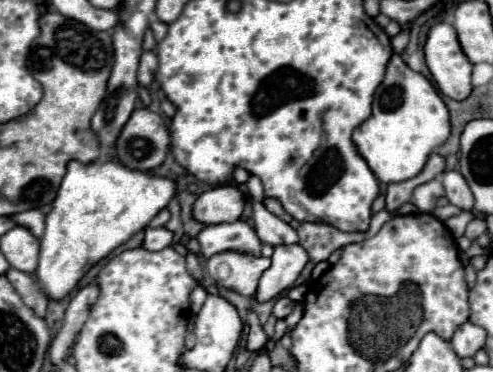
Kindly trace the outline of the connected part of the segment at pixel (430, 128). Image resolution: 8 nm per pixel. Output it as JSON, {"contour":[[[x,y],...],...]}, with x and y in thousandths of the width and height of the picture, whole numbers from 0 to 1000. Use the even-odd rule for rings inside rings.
{"contour":[[[797,145],[781,215],[757,263],[757,306],[716,355],[728,414],[773,489],[817,489],[858,457],[870,414],[890,398],[911,360],[911,296],[882,231],[858,199],[838,194],[809,145]]]}

